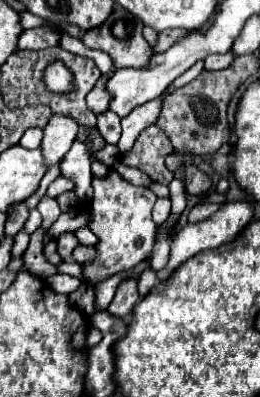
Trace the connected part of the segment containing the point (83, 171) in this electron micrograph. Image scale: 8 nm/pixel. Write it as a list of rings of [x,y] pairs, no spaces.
[[[81,141],[69,149],[69,153],[61,161],[61,173],[65,177],[75,177],[75,195],[83,203],[91,203],[93,187],[91,187],[91,157],[87,155],[87,147]]]

